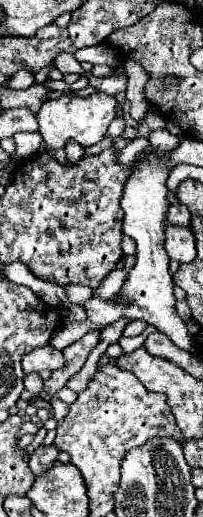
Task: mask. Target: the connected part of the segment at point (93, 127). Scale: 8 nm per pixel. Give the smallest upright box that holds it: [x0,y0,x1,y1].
[37,93,117,151]

